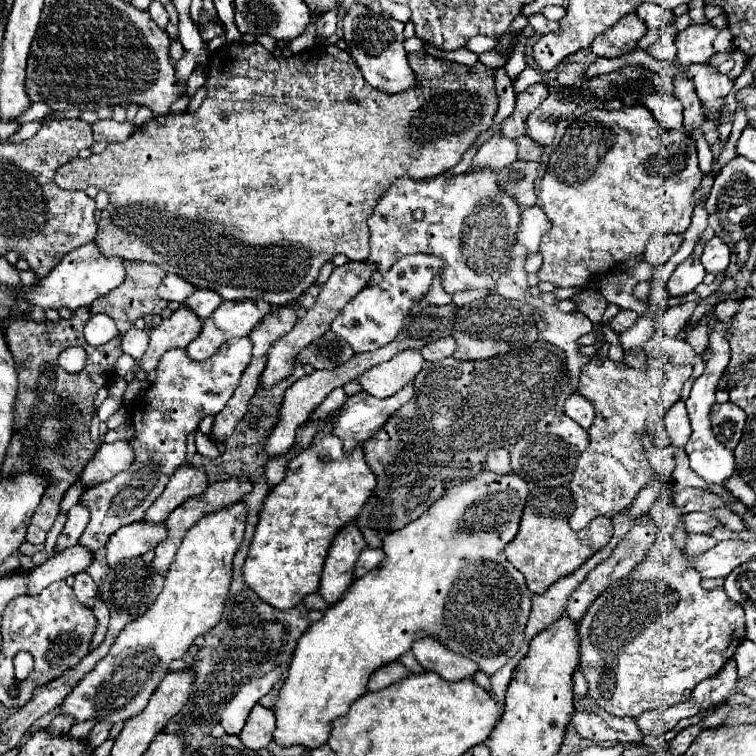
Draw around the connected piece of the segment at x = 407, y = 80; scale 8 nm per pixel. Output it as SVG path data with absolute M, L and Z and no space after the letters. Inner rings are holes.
M355 1L343 15L343 39L347 43L347 51L363 73L363 79L371 87L385 93L399 93L415 85L415 75L407 63L407 51L403 47L403 23L385 13L379 3L367 7Z

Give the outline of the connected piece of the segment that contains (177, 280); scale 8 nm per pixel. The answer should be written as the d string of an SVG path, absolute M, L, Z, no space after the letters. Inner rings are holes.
M167 275L159 287L159 293L163 295L163 299L167 301L177 301L183 303L187 297L191 297L195 293L195 285L191 285L189 281L181 279L179 275Z

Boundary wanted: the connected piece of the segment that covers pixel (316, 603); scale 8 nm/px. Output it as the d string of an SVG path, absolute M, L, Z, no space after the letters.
M311 593L311 595L307 595L305 597L305 601L303 601L303 605L307 607L307 609L319 609L319 611L325 611L329 605L323 601L323 597L319 595L319 593Z

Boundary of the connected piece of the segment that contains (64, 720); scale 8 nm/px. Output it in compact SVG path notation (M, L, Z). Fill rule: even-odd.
M57 715L51 725L49 725L49 731L53 731L55 735L61 735L61 733L67 733L71 727L73 727L73 719L69 715Z

